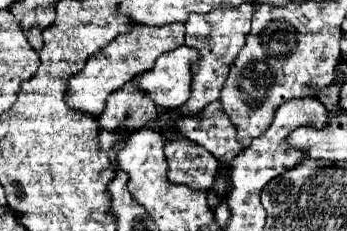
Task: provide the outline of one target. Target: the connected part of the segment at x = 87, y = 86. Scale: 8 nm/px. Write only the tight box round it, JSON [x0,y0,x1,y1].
[65,22,185,116]

